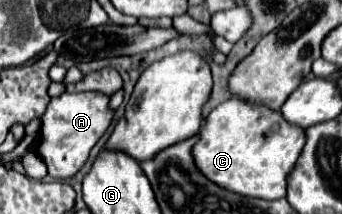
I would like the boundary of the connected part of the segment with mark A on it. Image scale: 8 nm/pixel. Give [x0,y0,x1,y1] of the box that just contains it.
[36,91,114,179]

